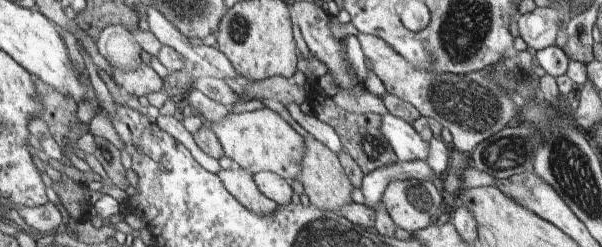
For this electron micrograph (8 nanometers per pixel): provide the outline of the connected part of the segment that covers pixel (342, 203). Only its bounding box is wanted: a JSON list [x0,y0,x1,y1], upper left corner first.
[298,136,355,213]

